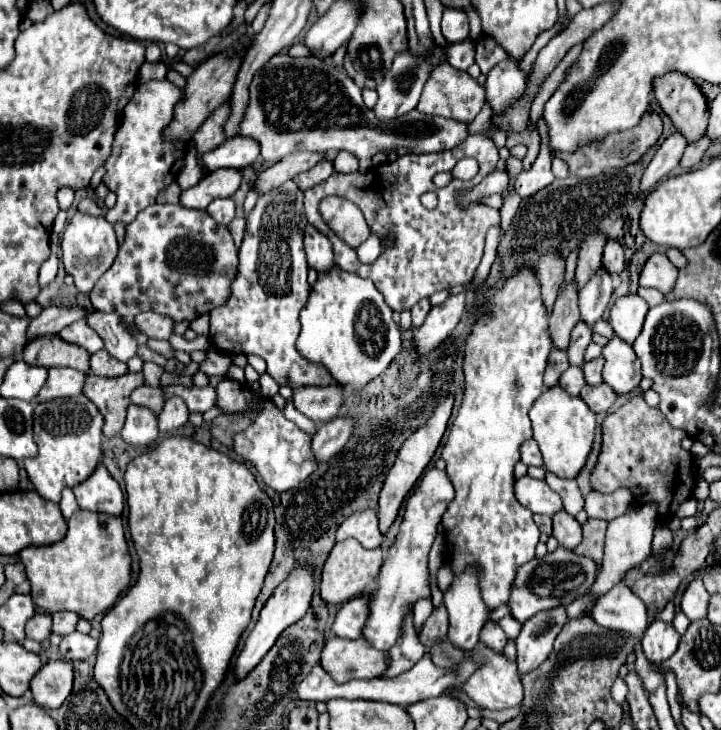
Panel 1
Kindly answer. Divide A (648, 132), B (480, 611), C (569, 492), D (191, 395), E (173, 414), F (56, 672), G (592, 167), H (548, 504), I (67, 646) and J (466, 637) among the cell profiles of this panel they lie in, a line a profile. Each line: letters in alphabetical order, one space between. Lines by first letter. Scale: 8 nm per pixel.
A G
B J
C
D
E
F
H
I

